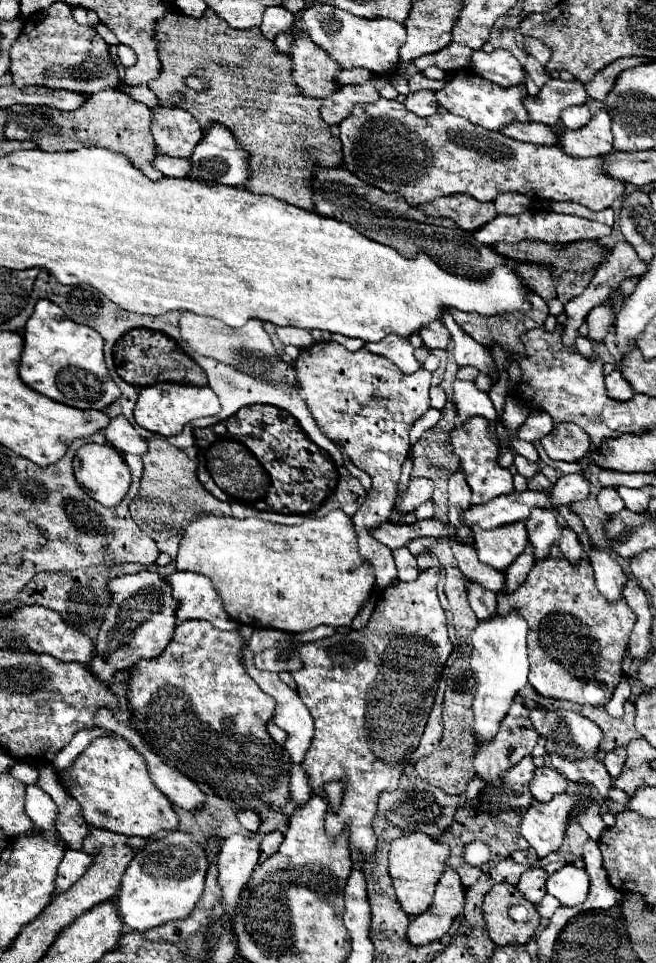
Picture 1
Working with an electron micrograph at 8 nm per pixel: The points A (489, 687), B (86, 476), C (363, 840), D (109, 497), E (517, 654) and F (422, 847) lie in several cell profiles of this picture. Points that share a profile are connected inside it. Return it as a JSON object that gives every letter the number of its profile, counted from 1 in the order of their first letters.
{"A":1,"B":2,"C":3,"D":2,"E":1,"F":4}

